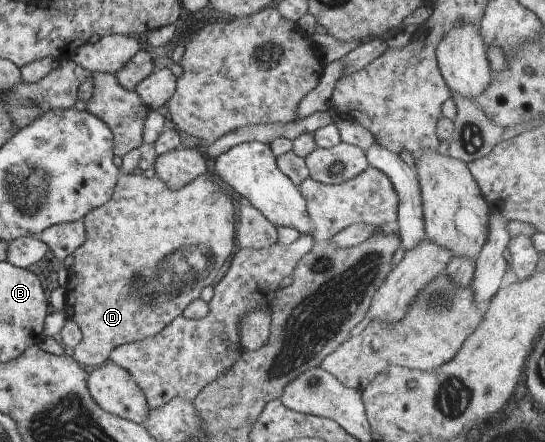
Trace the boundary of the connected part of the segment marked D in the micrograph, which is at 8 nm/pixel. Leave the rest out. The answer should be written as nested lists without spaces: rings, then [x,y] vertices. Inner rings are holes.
[[[129,174],[128,176],[119,176],[115,184],[113,193],[109,199],[99,207],[92,209],[82,217],[82,224],[87,235],[85,241],[71,252],[68,261],[65,263],[67,267],[67,275],[62,277],[62,283],[65,286],[65,315],[71,318],[81,330],[82,339],[79,340],[73,351],[71,357],[82,368],[90,371],[98,368],[104,364],[109,357],[110,351],[121,344],[136,342],[148,337],[153,337],[155,333],[161,331],[170,321],[173,321],[177,316],[182,315],[185,306],[194,299],[199,298],[199,293],[206,285],[209,285],[215,279],[215,273],[219,271],[219,267],[225,263],[225,259],[231,255],[234,241],[235,229],[235,215],[233,209],[235,208],[234,194],[223,187],[214,174],[198,175],[192,179],[188,184],[185,184],[179,189],[171,191],[159,178],[147,178],[143,175]]]

